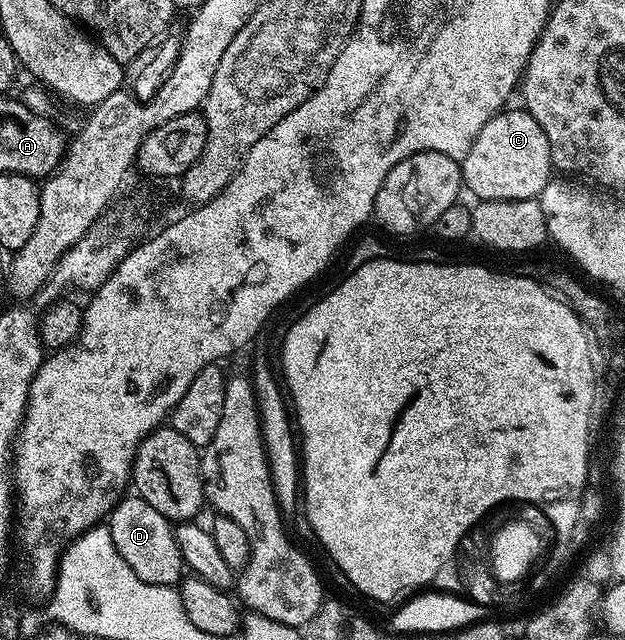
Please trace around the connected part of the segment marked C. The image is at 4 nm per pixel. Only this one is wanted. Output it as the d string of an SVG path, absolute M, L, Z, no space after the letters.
M504 109L494 114L481 128L469 156L462 160L463 185L484 202L512 202L513 200L538 199L547 182L553 178L551 149L541 124L533 120L526 109Z

